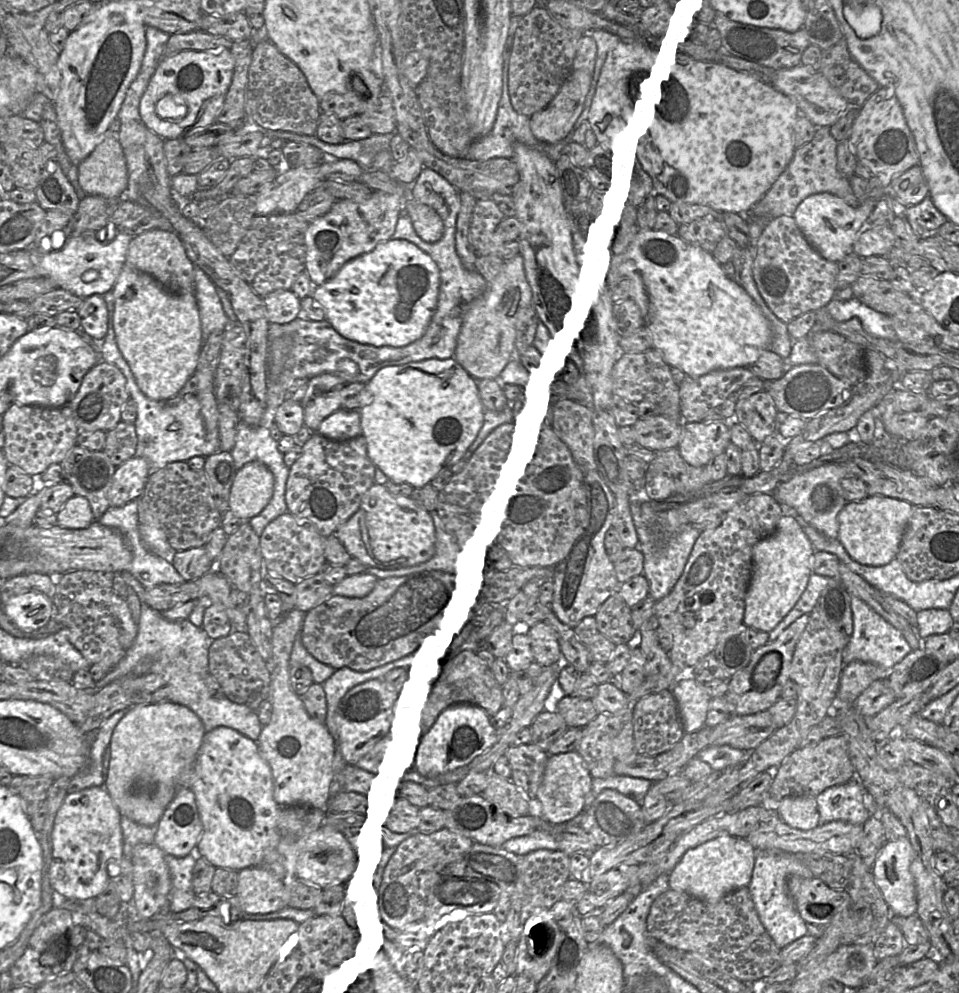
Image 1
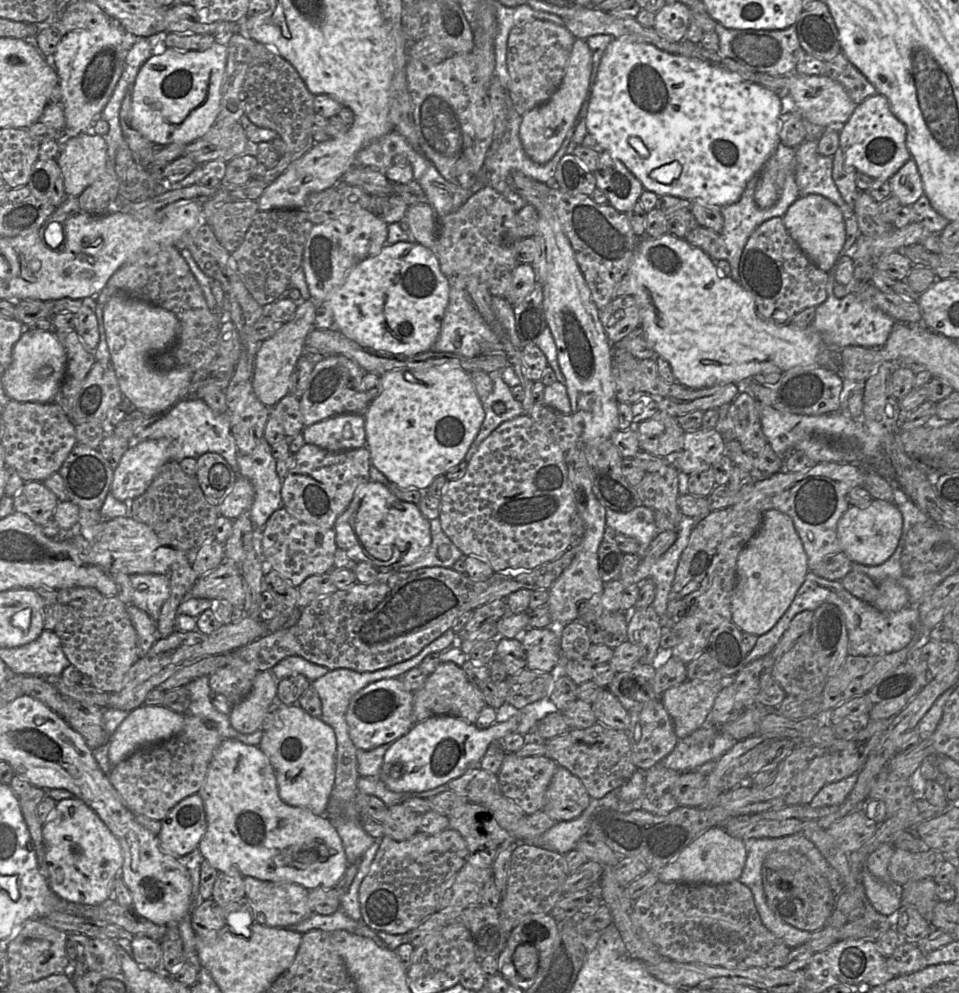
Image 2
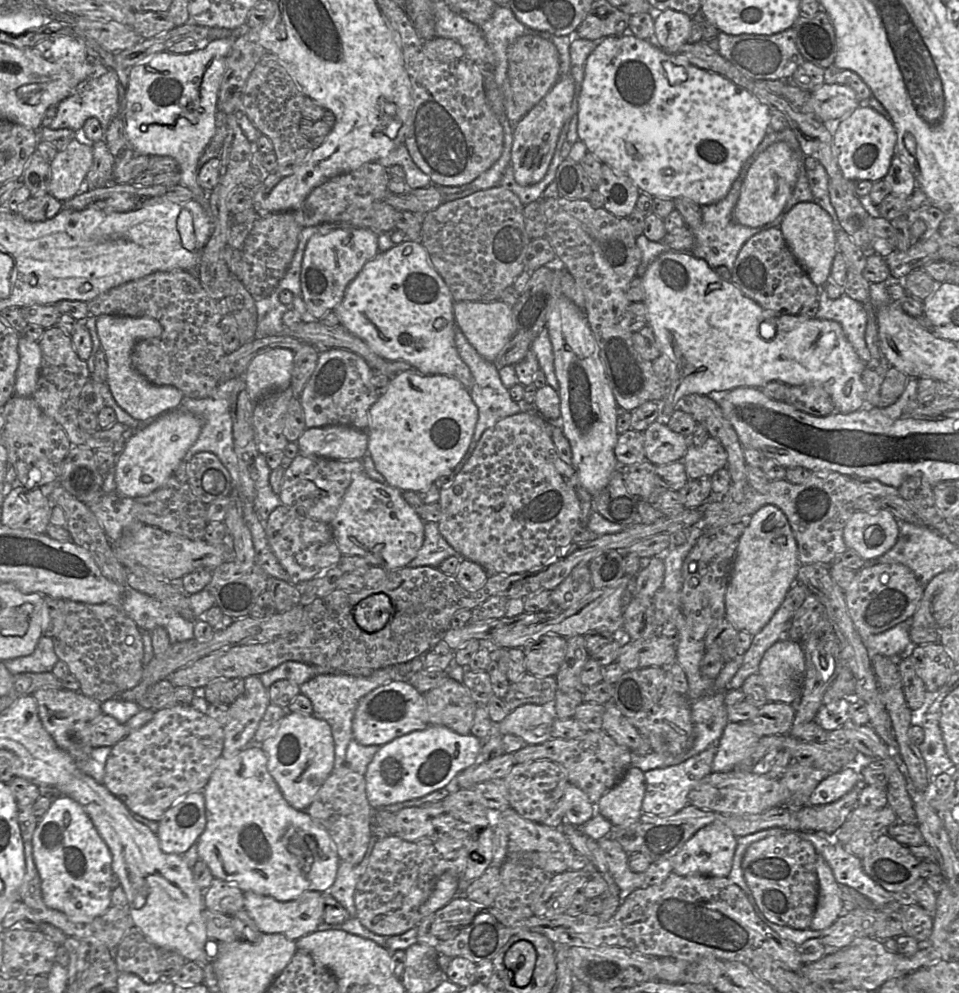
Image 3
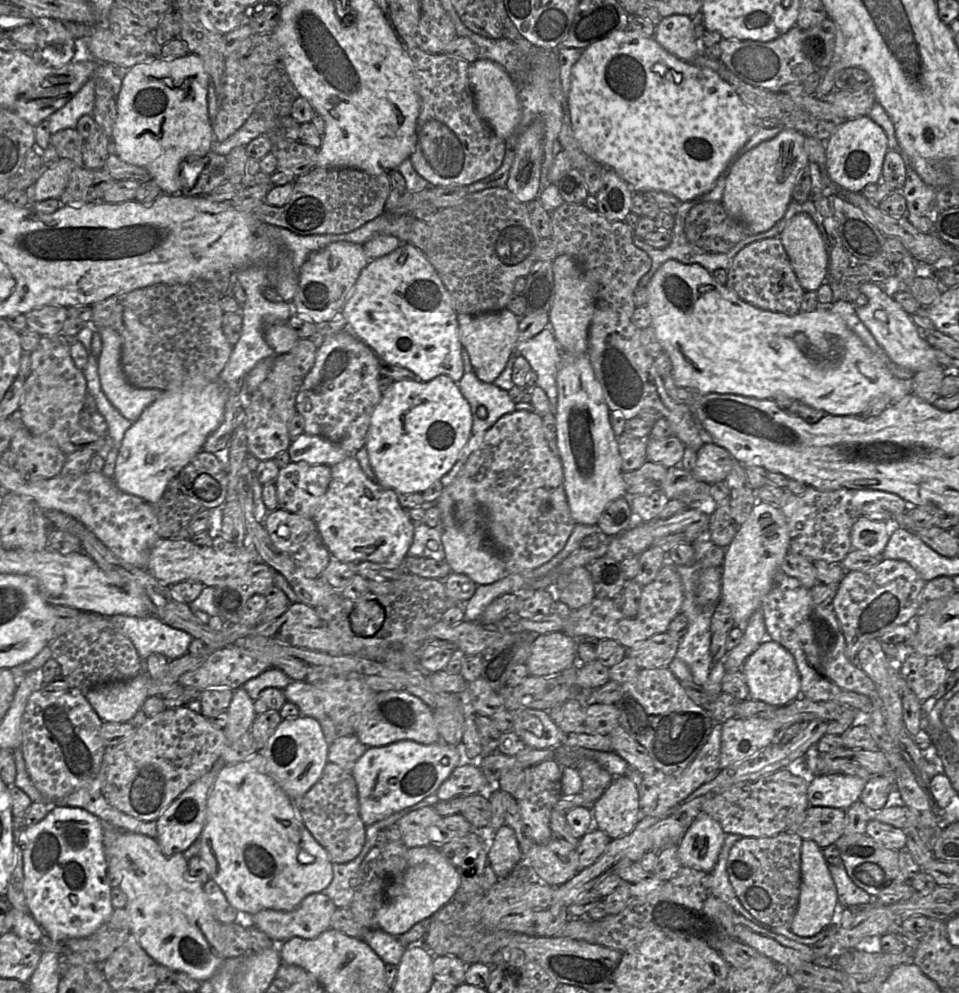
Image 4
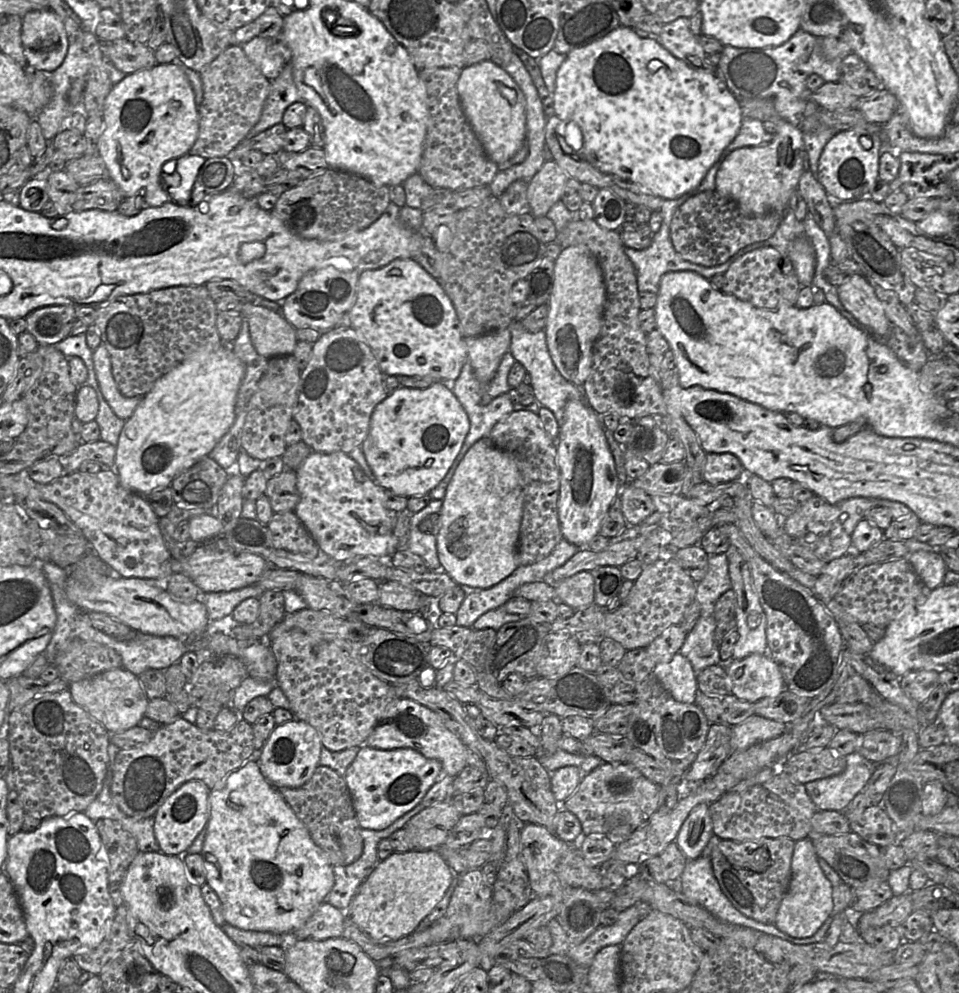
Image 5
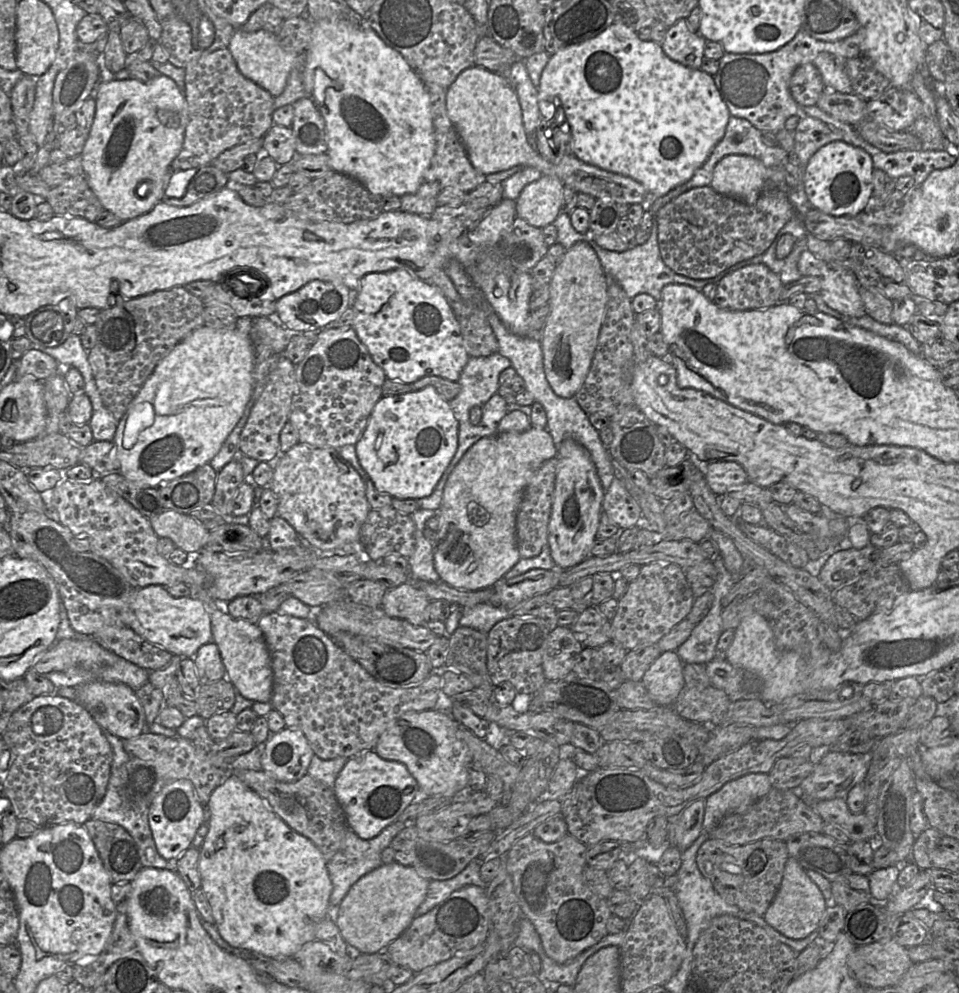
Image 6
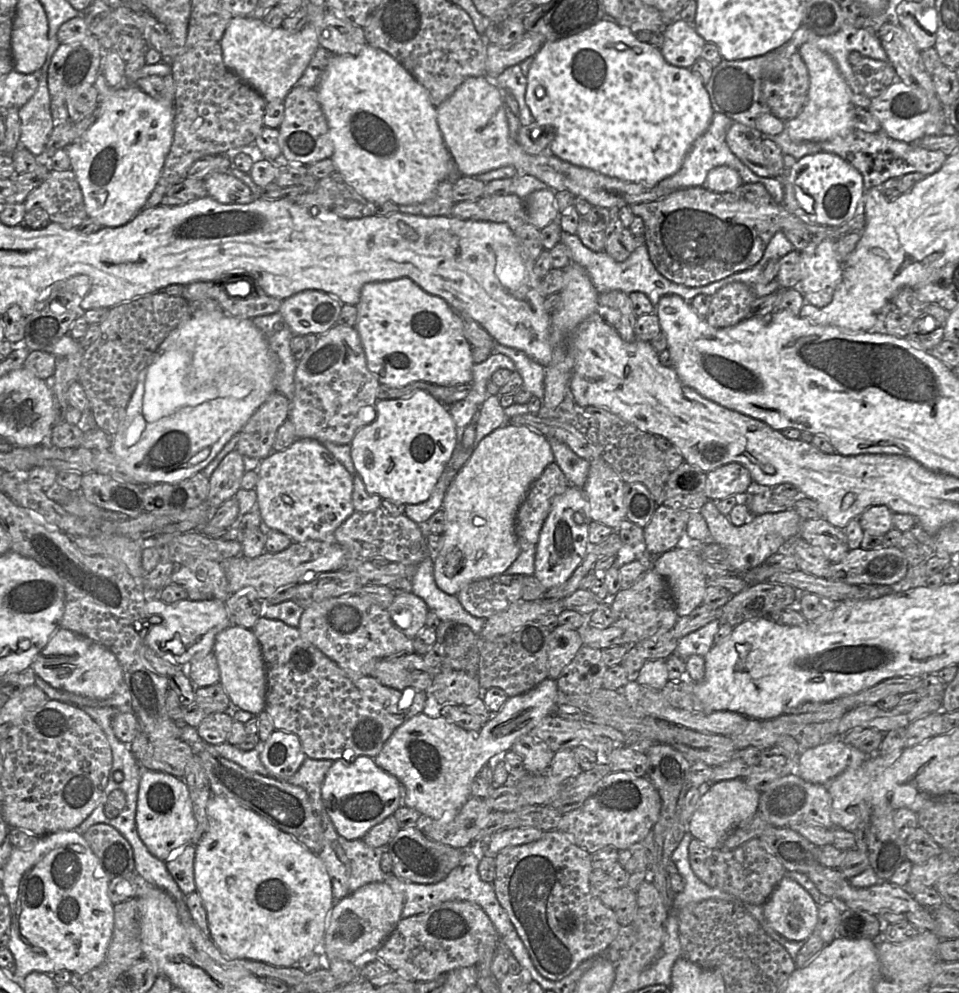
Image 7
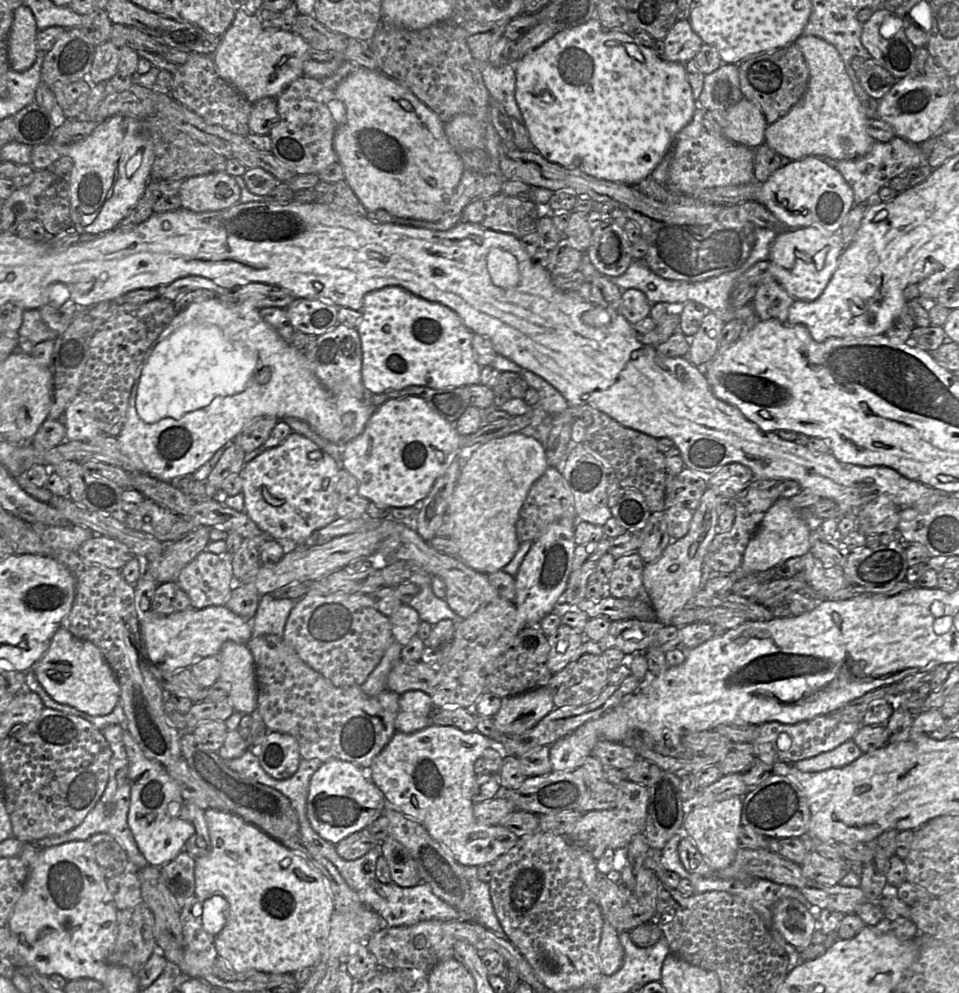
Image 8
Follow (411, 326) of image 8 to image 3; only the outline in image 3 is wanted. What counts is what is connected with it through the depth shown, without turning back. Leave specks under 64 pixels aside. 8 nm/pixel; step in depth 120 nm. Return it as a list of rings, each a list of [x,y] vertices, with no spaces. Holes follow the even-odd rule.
[[[403,241],[366,262],[350,282],[342,301],[334,309],[340,324],[362,339],[386,361],[402,360],[425,375],[445,374],[456,378],[468,390],[474,384],[469,367],[455,346],[457,328],[454,317],[454,300],[447,284],[431,263],[421,242]]]

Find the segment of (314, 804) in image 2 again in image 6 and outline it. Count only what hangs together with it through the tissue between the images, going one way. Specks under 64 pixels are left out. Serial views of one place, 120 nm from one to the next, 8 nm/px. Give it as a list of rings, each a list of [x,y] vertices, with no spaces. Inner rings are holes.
[[[299,729],[271,734],[262,755],[263,771],[281,782],[296,782],[307,775],[314,752]]]

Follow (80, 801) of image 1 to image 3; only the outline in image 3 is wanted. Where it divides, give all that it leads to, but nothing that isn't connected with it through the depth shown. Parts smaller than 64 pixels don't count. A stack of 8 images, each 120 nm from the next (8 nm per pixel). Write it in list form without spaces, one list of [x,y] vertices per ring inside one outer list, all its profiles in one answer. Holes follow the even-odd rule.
[[[55,796],[49,810],[38,821],[33,834],[32,850],[34,863],[41,879],[43,901],[47,907],[64,913],[72,922],[89,923],[112,906],[112,855],[79,803],[68,796]]]

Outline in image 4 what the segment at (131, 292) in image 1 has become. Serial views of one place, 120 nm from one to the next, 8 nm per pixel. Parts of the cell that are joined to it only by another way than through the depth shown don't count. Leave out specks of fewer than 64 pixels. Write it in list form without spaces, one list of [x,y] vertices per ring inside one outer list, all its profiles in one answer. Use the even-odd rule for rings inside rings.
[[[110,327],[97,330],[102,341],[102,351],[97,359],[101,388],[121,415],[134,423],[145,408],[162,396],[163,391],[131,385],[121,366],[122,337]]]

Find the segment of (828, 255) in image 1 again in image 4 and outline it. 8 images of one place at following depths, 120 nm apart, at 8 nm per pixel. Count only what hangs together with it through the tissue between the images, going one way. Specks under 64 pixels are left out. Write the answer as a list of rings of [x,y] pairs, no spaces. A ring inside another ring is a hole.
[[[807,213],[795,214],[780,240],[802,288],[817,291],[828,278],[828,252],[815,222]]]

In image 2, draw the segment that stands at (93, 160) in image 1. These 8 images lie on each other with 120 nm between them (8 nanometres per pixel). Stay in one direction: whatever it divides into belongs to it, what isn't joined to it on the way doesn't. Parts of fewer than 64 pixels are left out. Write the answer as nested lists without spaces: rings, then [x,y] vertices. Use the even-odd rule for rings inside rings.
[[[80,133],[59,137],[59,165],[68,197],[77,197],[103,172],[107,162],[107,143],[103,136]]]

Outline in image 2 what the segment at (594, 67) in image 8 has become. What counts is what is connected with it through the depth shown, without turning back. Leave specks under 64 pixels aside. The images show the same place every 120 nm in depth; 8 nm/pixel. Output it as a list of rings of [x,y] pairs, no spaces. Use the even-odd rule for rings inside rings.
[[[614,39],[600,60],[597,77],[589,97],[585,123],[588,134],[594,137],[602,151],[620,160],[641,181],[644,190],[652,191],[658,196],[675,196],[691,202],[723,207],[739,200],[747,182],[761,171],[765,162],[774,153],[780,143],[781,113],[781,98],[764,86],[743,79],[737,73],[714,67],[698,58],[664,52],[651,44]]]

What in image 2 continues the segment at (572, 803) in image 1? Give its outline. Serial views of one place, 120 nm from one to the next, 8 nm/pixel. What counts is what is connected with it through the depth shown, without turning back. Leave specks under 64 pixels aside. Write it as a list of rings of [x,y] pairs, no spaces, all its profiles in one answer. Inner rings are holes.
[[[558,766],[546,791],[543,811],[556,822],[570,821],[583,813],[590,800],[582,781]]]

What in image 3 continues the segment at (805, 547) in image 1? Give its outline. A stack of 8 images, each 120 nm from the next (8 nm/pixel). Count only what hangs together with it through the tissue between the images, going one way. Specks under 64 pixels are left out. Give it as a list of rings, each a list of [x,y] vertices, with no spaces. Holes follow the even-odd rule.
[[[772,504],[762,506],[750,518],[737,545],[725,594],[725,617],[738,631],[755,635],[770,621],[796,582],[799,568],[797,541],[786,515]]]

